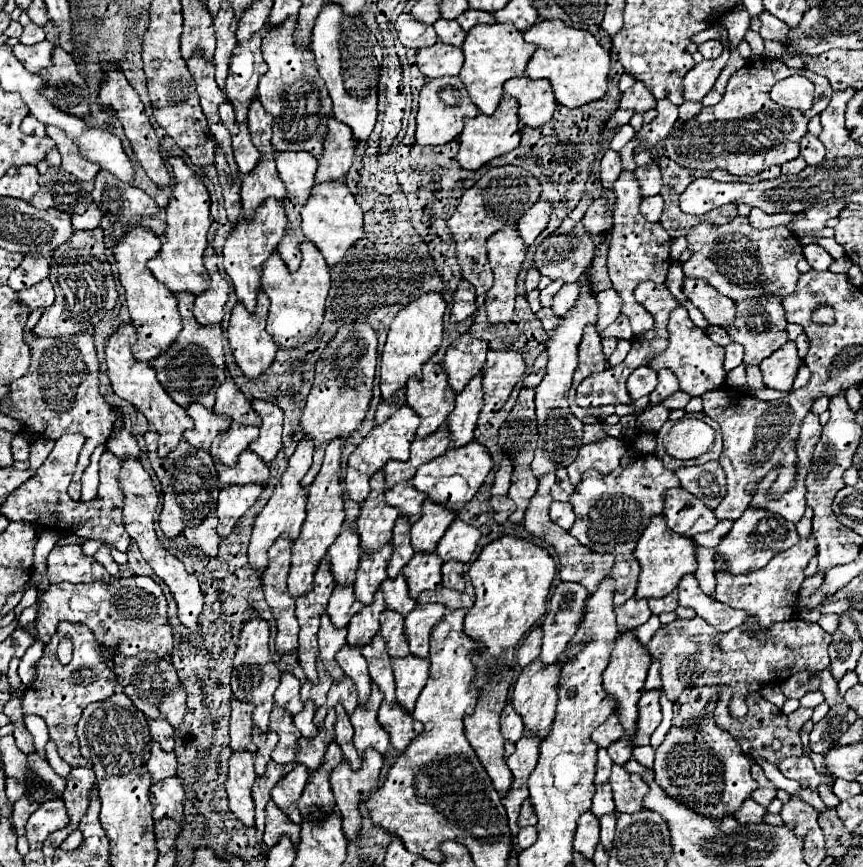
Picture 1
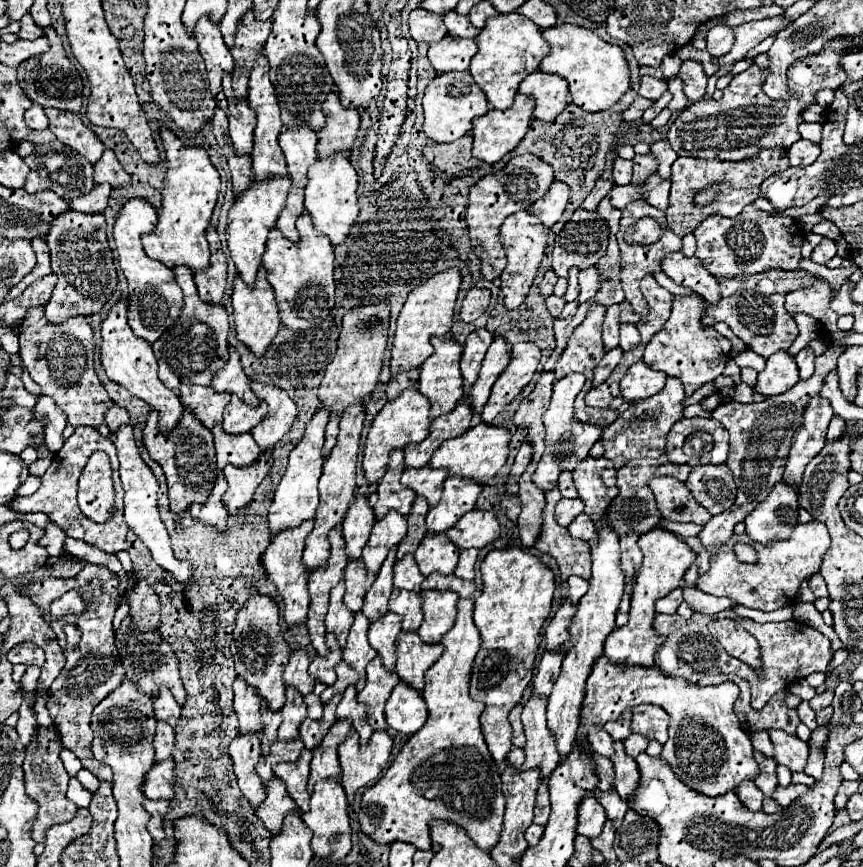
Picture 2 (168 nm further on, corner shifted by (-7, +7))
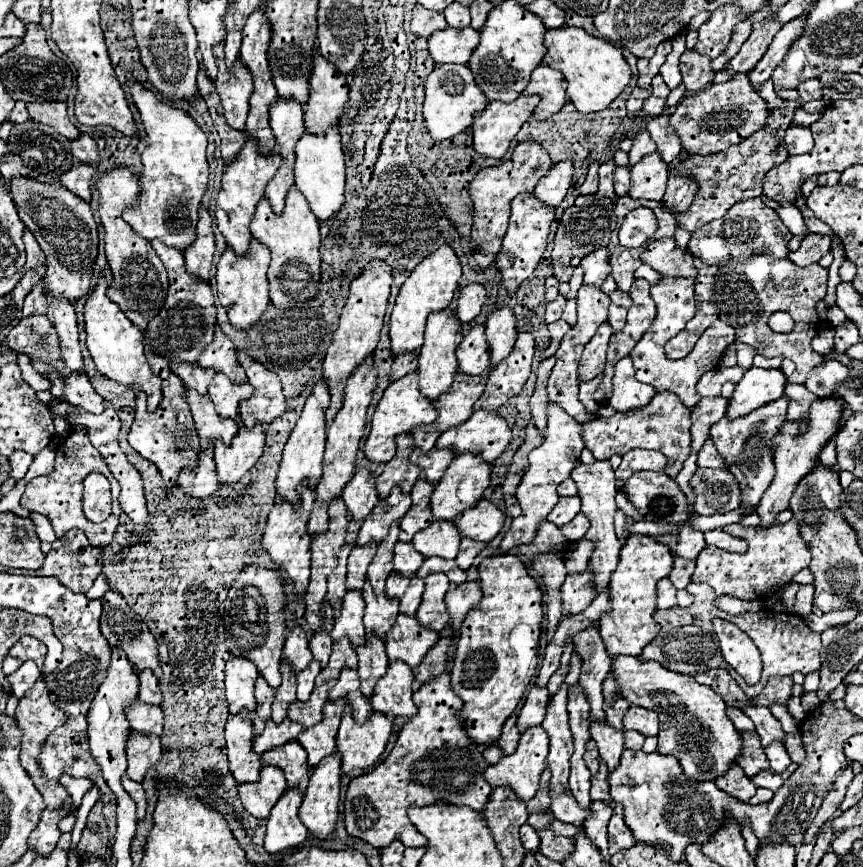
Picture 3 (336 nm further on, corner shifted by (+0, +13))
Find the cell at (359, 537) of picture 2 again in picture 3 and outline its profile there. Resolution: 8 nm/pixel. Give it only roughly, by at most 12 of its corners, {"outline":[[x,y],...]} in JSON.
{"outline":[[368,468],[356,470],[342,500],[350,520],[362,524],[378,504]]}

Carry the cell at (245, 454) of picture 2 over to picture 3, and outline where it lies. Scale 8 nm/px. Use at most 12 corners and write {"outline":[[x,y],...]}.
{"outline":[[186,394],[202,448],[230,442],[238,422],[220,418],[208,396]]}

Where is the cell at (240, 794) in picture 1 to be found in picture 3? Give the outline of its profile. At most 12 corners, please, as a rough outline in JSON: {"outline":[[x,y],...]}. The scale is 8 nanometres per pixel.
{"outline":[[252,714],[226,722],[230,772],[238,784],[256,782]]}

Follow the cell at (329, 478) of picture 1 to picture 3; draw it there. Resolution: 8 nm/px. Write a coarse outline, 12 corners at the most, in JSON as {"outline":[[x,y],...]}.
{"outline":[[370,362],[348,378],[328,428],[324,474],[308,534],[328,530],[328,506],[354,476],[366,408],[376,388]]}

